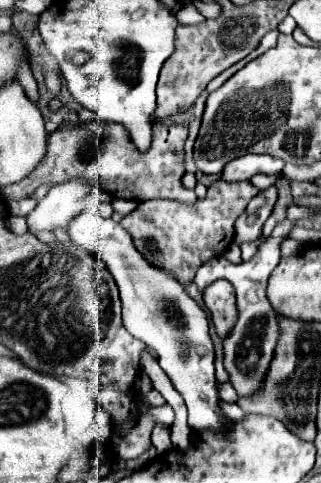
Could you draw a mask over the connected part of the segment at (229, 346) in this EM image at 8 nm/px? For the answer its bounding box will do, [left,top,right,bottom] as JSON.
[194,221,294,397]

